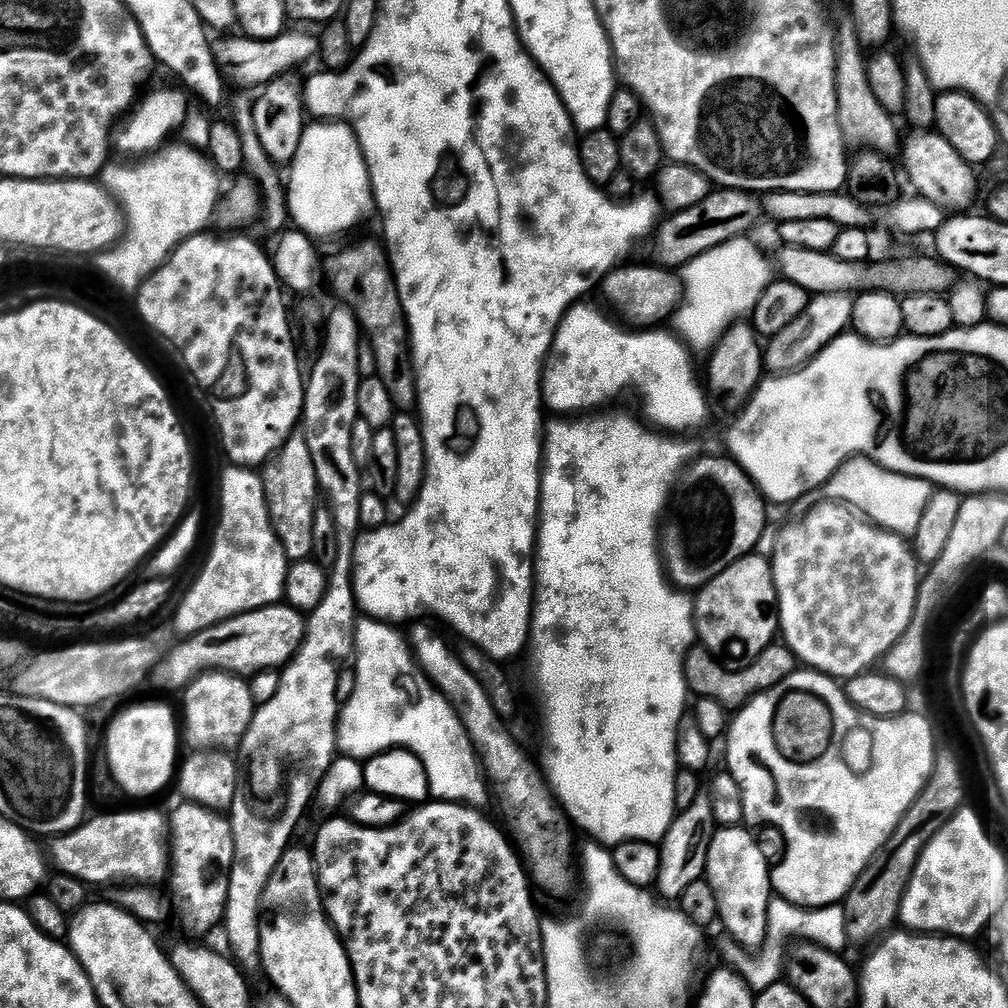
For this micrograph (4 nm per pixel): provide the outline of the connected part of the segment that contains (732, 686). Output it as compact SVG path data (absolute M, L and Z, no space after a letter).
M783 642L769 644L766 650L762 650L762 654L751 657L745 668L727 668L726 665L719 664L716 659L717 657L703 646L689 648L688 655L684 657L684 681L699 699L718 702L726 710L743 708L753 698L769 692L771 688L790 678L790 674L798 671L795 654Z

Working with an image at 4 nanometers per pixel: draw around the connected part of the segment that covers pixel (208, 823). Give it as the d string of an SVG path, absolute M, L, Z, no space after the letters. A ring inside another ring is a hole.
M184 802L181 808L170 812L170 880L172 876L172 900L176 903L176 916L188 932L204 936L212 927L219 925L224 918L228 903L228 876L232 873L232 862L236 858L232 826L224 820L219 811L204 807L195 802Z

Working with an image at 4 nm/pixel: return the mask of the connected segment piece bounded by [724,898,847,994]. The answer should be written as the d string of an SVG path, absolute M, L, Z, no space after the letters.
M783 898L773 899L768 907L768 936L762 946L764 952L755 954L735 941L728 940L724 946L725 963L739 972L741 979L748 984L750 989L759 994L779 979L778 972L783 971L788 952L786 942L801 933L804 936L802 938L809 943L818 944L828 951L841 951L840 948L845 947L847 941L843 907L825 906L821 909L804 911L801 907L791 904Z

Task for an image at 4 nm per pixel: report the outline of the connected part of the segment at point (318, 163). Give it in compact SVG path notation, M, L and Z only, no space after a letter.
M309 123L300 139L300 145L290 165L290 171L292 171L292 181L287 181L286 184L286 203L291 223L299 231L316 238L330 236L338 232L346 232L355 224L362 223L371 212L373 215L374 197L372 195L372 179L368 177L368 163L364 161L364 152L347 123Z

